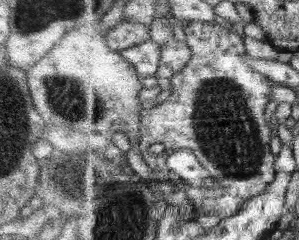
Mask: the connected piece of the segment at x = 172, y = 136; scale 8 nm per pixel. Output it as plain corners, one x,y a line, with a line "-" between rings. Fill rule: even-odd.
191,22
185,23
184,26
185,40
188,42
188,45
191,47
191,59
179,72
176,72
171,77
172,92
163,96
160,99
160,102
157,103
154,107
150,109
143,109
141,113
141,142
138,146
139,151
145,160
145,163
156,173
163,173
164,175
168,171
167,167
167,157
174,153
176,150
181,149
191,149
196,155
197,158
201,161
201,164
212,174
215,181
219,183
213,188
207,187
196,187
191,183
188,183
185,179
181,179
182,187
187,191
189,200
193,202
195,209
199,215
217,215
221,220
229,218
230,216
240,213
242,206
245,203
256,197
257,195
262,195
265,193
266,188
275,180
277,170
277,156
274,157
272,151
270,151
270,139
272,139
272,132
275,130
268,125
268,120
266,120
266,107
270,103
270,93
276,85
275,82
270,81
270,78
266,77
262,72
256,71
248,62
244,61
244,56
246,56
246,46
245,38
242,39
238,33
235,32
230,26
213,24
208,22
-
154,143
162,143
165,146
164,153
159,156
154,157
151,153
148,152
150,145

